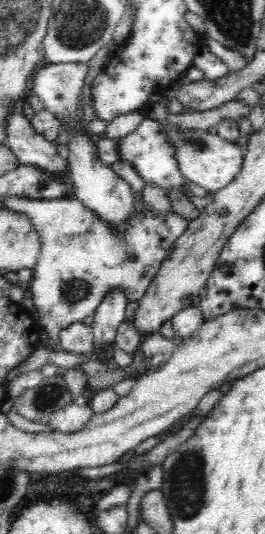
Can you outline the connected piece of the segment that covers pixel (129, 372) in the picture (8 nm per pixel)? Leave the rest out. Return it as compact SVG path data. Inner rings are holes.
M139 345L138 350L133 353L133 362L131 365L122 367L116 365L116 368L110 369L105 362L99 360L91 360L77 365L79 369L85 372L91 391L99 391L102 389L113 389L119 381L123 379L136 378L142 373L140 370L143 355L141 355Z

